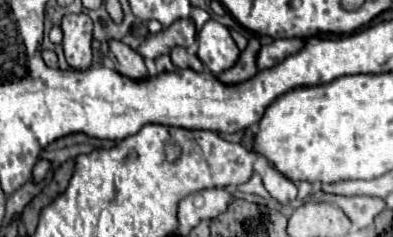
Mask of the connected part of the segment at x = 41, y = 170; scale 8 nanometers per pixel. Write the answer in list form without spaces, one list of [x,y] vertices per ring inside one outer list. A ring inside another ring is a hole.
[[[38,159],[36,165],[34,165],[34,169],[32,169],[32,181],[40,183],[48,175],[50,167],[52,167],[52,163],[48,159]]]

